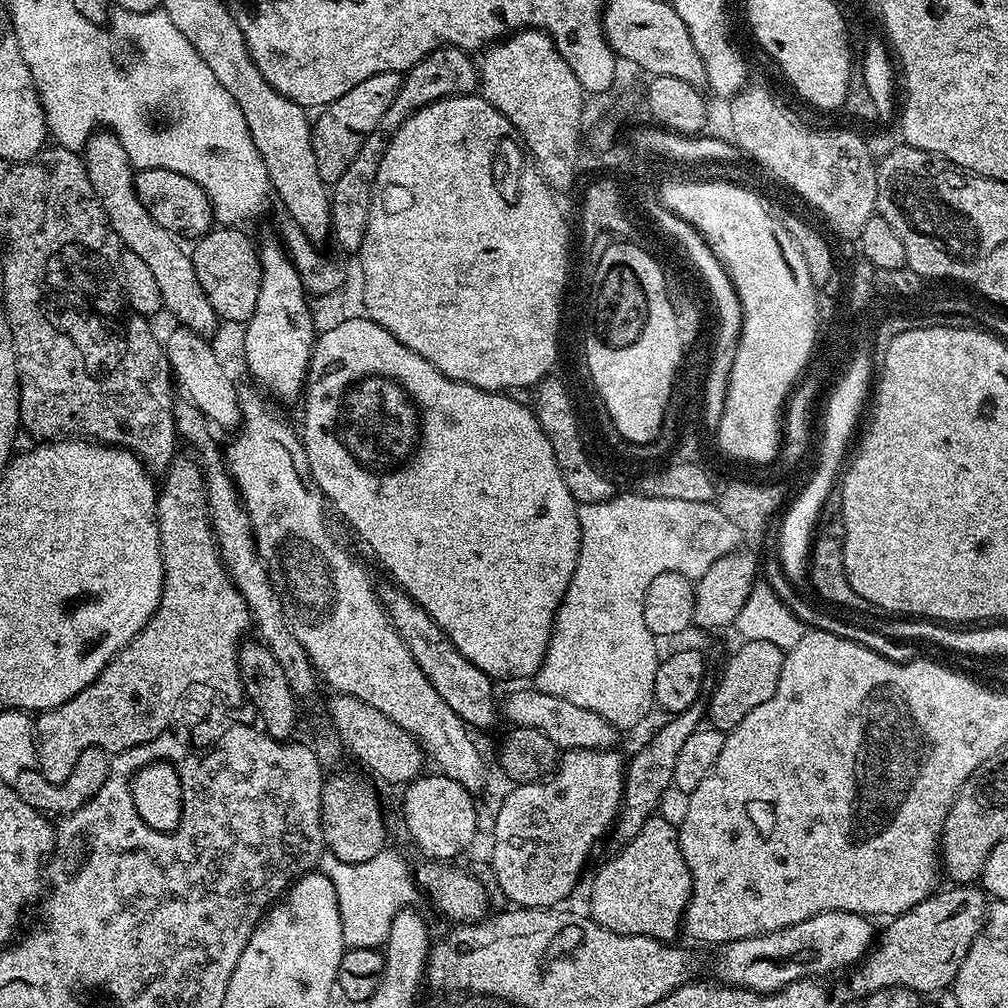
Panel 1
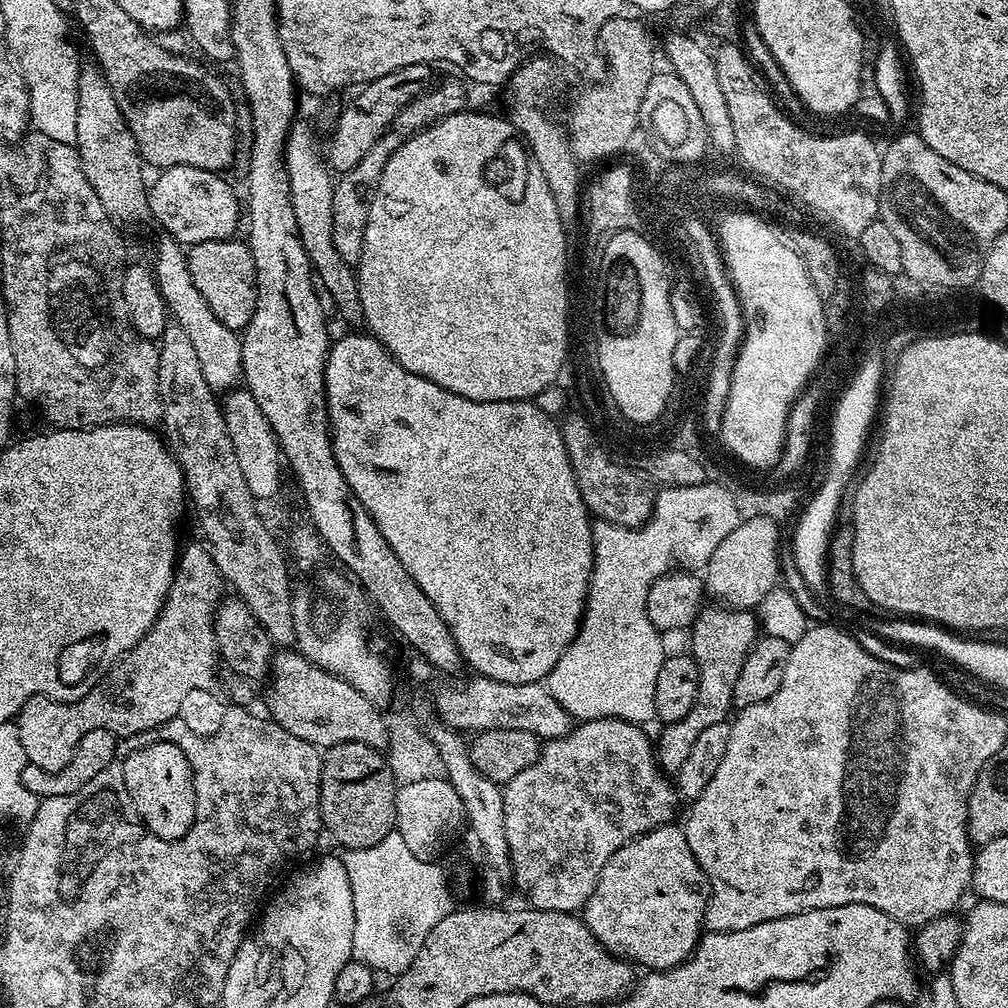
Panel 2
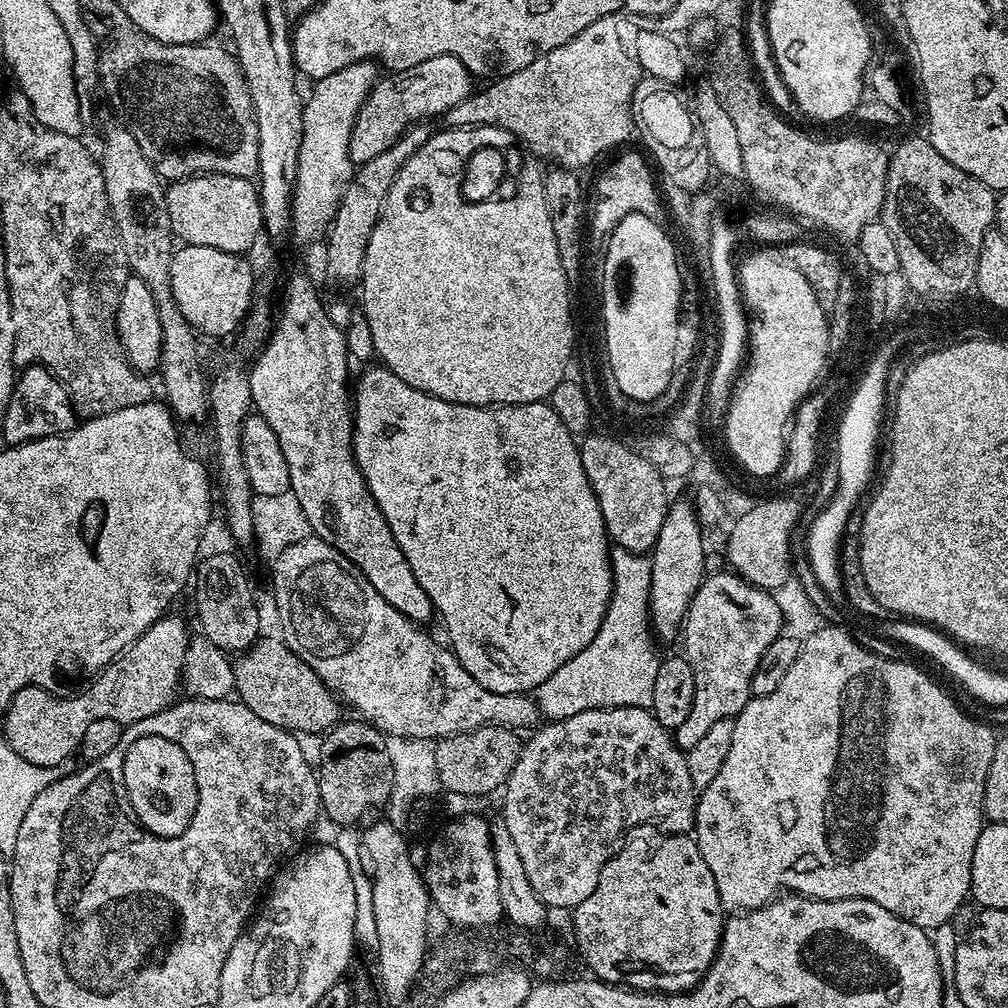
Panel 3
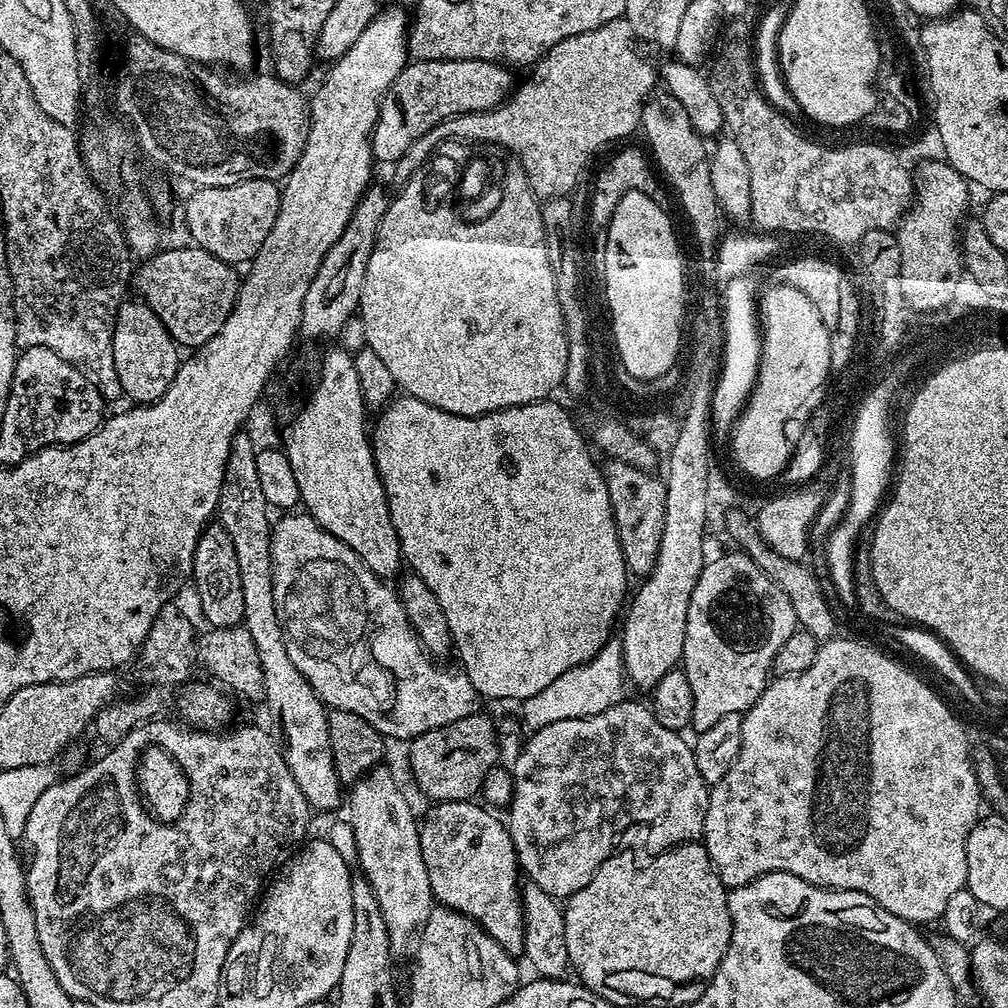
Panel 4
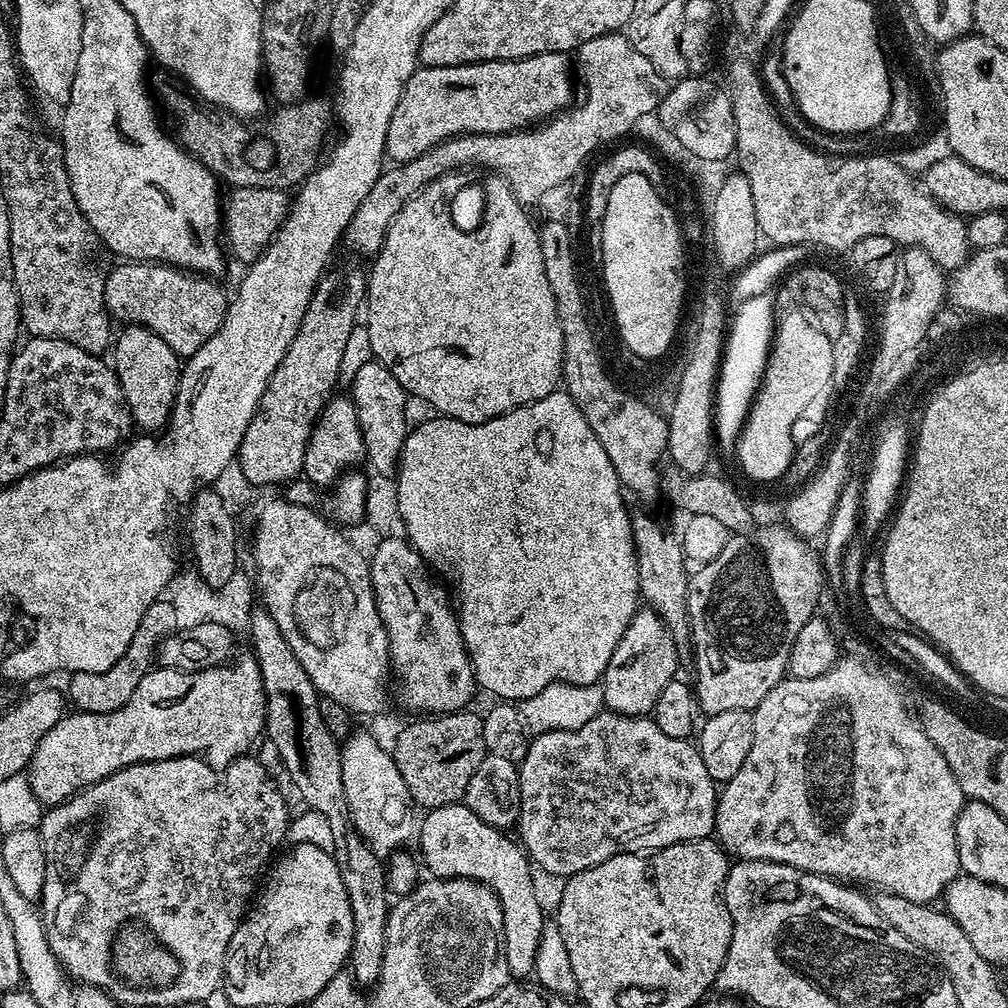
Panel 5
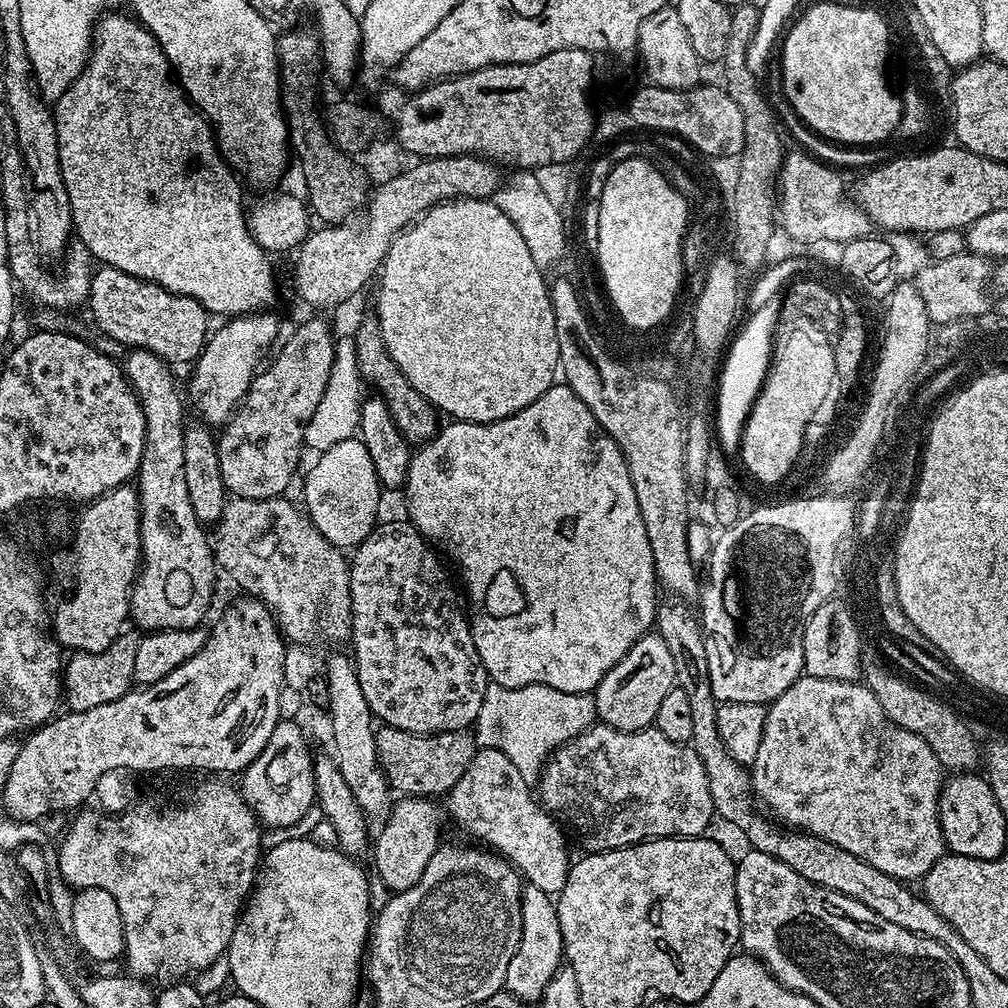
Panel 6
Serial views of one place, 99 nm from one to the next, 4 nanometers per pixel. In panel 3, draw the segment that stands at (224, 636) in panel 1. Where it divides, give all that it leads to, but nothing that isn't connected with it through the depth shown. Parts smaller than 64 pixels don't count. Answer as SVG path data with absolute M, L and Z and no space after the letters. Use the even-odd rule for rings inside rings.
M165 614L155 620L127 652L100 669L95 679L84 686L89 688L82 689L77 696L64 696L68 694L48 692L45 688L18 690L2 716L2 736L14 754L34 766L56 770L63 760L77 755L82 734L86 734L92 723L113 720L127 726L176 703L182 688L184 661L188 659L190 631L182 617L172 615Z

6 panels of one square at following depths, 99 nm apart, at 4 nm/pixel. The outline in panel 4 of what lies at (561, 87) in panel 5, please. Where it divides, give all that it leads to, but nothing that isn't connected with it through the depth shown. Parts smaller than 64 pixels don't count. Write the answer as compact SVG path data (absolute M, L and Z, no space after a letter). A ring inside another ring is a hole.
M412 60L404 65L404 69L394 78L394 82L388 88L387 94L382 98L376 125L372 127L372 159L380 160L388 166L395 165L402 154L422 134L429 132L434 126L438 126L441 120L449 120L452 116L464 116L468 112L481 112L496 108L503 100L507 100L514 88L514 79L507 67L503 64L491 64L481 60Z

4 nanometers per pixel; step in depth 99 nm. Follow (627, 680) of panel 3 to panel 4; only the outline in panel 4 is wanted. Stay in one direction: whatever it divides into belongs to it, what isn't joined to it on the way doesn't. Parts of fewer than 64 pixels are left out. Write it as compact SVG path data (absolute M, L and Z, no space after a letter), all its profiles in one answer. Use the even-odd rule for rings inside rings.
M609 639L600 648L600 653L584 664L574 666L554 678L546 690L538 690L519 705L520 716L528 730L550 726L550 722L562 722L566 718L586 718L606 710L625 699L626 677L624 674L624 646L619 639Z

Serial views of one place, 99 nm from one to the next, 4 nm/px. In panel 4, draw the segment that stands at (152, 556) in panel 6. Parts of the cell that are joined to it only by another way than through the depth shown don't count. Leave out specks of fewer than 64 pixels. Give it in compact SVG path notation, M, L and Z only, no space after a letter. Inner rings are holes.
M139 298L125 299L117 307L112 349L119 391L124 391L136 406L152 404L162 398L174 382L182 363L181 349L172 335L168 333L166 326L162 326L158 314L154 314L147 302Z

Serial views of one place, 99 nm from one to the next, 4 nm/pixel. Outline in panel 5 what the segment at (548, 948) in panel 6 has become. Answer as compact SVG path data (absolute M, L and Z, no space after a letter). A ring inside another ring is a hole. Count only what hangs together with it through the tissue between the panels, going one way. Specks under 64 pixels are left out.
M463 802L438 806L427 809L423 813L424 821L418 824L418 840L420 836L419 859L429 868L433 877L441 880L478 880L486 882L498 898L502 906L502 920L504 922L504 953L508 959L508 975L512 978L531 977L534 973L534 960L538 958L538 942L542 938L542 930L546 923L544 908L540 905L540 896L536 893L536 884L532 881L533 865L530 863L528 853L515 839L508 837L507 831L490 826L474 814L468 805Z

